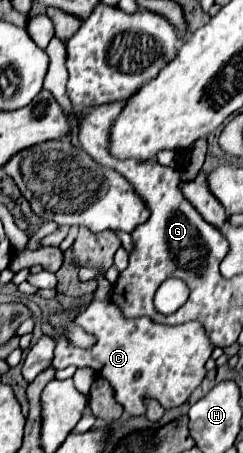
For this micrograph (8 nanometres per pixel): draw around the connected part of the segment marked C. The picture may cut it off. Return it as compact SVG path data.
M93 299L85 313L77 317L77 325L85 327L87 333L93 333L97 337L97 345L93 345L93 349L73 349L73 345L57 341L53 367L65 369L75 365L93 369L97 375L111 383L115 401L127 415L145 415L145 399L159 401L163 409L183 405L193 389L201 385L207 373L205 363L215 349L199 321L161 325L149 317L127 319L111 299Z

